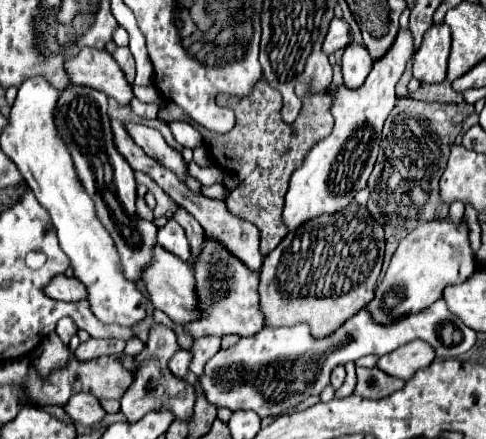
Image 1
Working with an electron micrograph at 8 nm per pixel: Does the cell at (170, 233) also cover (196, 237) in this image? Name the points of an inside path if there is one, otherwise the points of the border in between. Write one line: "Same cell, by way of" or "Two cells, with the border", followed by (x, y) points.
Two cells, with the border (173, 218), (184, 228), (187, 240), (189, 241), (191, 247), (192, 259)

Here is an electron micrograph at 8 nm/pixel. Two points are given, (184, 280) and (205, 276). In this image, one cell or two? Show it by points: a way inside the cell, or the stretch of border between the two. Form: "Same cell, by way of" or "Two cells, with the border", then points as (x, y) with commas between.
Two cells, with the border (185, 327), (188, 323), (197, 321), (199, 318), (201, 318), (201, 313), (198, 309), (197, 292), (195, 292), (195, 273), (190, 261)

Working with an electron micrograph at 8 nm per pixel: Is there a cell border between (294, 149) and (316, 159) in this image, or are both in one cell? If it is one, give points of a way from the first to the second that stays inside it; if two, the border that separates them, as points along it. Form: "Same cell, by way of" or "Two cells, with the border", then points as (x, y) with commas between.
Two cells, with the border (287, 190), (290, 177), (297, 169), (297, 166), (302, 164), (305, 154), (308, 154), (318, 141), (327, 137), (334, 124)

